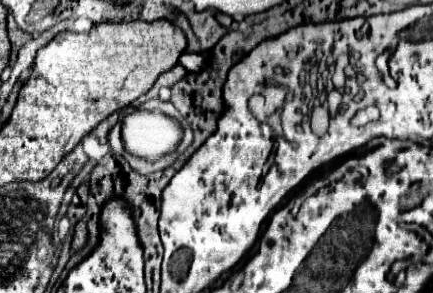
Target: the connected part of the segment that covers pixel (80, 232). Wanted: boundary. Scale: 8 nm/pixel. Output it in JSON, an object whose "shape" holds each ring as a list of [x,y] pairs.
{"shape":[[[78,221],[76,229],[74,229],[74,239],[72,239],[72,251],[80,251],[88,241],[88,229],[84,221]]]}

